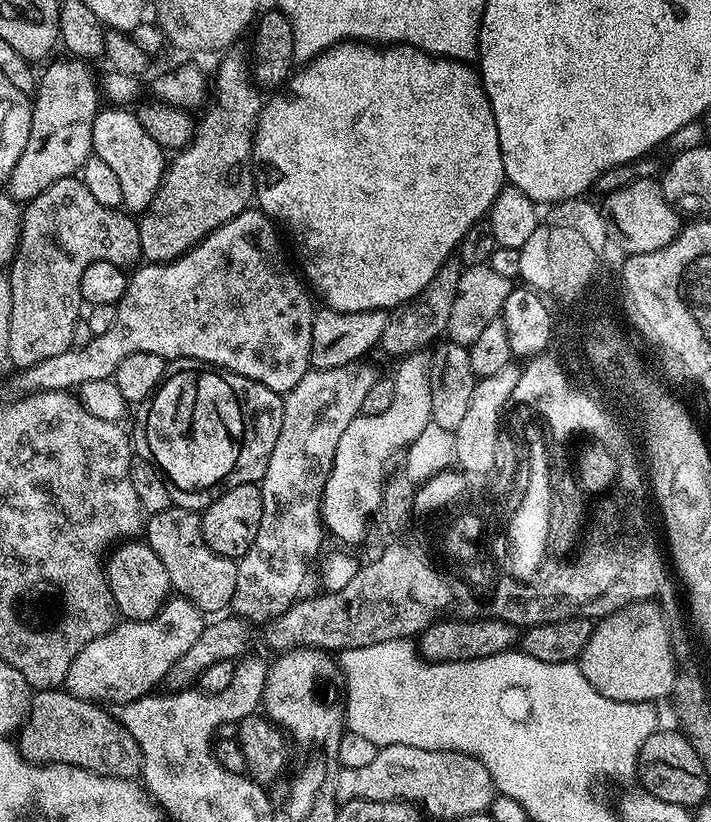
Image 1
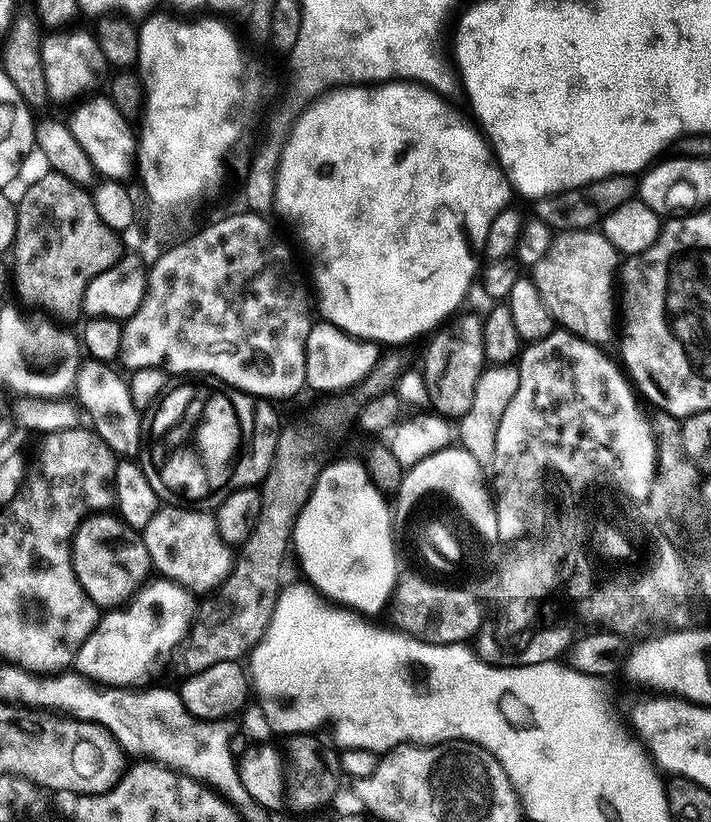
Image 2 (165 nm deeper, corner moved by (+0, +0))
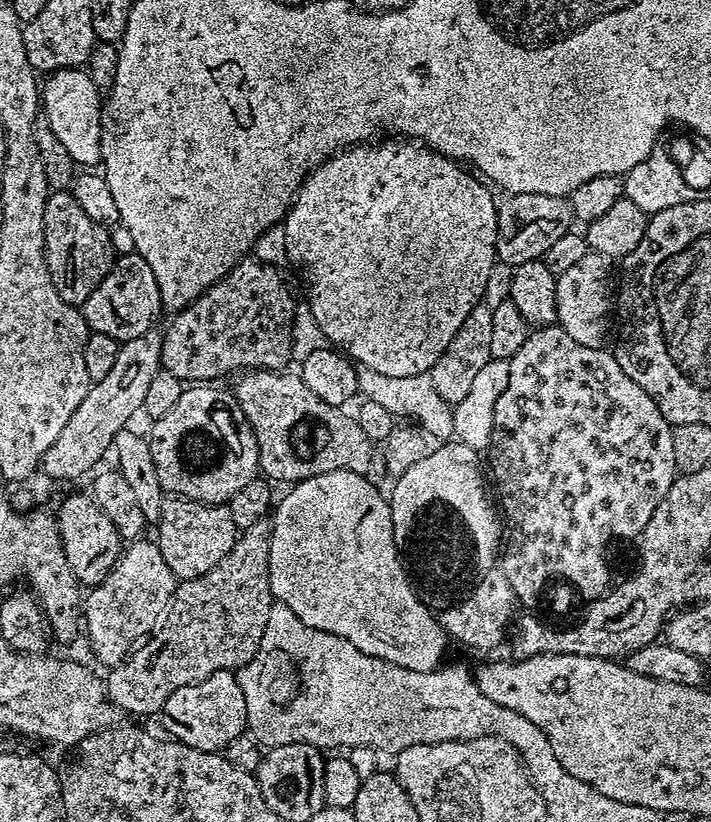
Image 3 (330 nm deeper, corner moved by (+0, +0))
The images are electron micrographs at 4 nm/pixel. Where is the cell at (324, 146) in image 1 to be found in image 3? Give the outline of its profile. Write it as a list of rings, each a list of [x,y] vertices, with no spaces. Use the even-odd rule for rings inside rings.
[[[408,138],[384,139],[379,142],[353,144],[351,148],[337,152],[336,155],[328,157],[323,164],[318,165],[296,191],[296,198],[288,209],[288,215],[282,221],[282,227],[286,238],[288,264],[300,268],[300,276],[308,287],[306,303],[313,312],[318,327],[324,332],[325,341],[356,364],[364,364],[370,370],[378,370],[379,373],[391,377],[405,378],[423,372],[431,373],[434,362],[442,358],[446,346],[450,346],[454,334],[458,334],[458,326],[466,322],[466,314],[470,314],[470,310],[474,310],[474,306],[483,301],[490,270],[498,262],[496,258],[498,204],[495,199],[492,201],[492,196],[488,193],[489,185],[483,179],[477,178],[467,167],[461,166],[449,156],[443,156],[441,152],[434,152],[423,143],[413,142]]]

